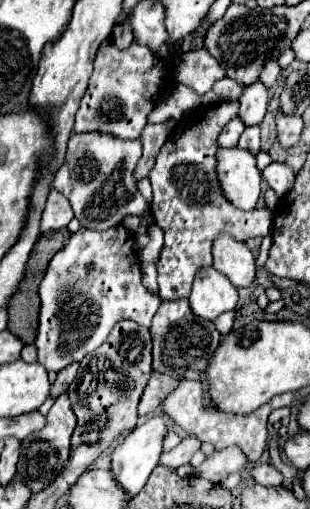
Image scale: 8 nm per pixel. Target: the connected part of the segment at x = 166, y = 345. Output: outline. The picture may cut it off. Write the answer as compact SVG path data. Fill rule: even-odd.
M186 298L162 302L158 312L154 314L150 332L152 332L152 342L154 342L154 350L152 350L154 370L162 374L184 374L186 370L204 372L206 364L210 362L210 356L214 356L214 350L218 348L220 338L222 338L214 322L202 320L192 314Z

